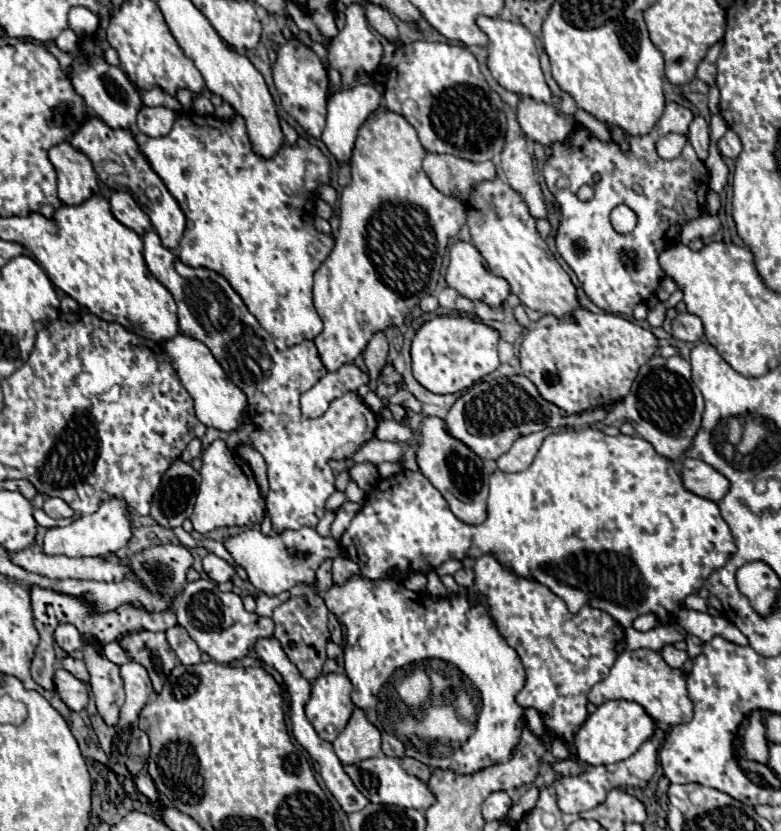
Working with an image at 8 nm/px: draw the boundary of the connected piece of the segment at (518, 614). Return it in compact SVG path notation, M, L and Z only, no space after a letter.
M484 554L476 558L474 562L474 584L472 588L466 588L466 596L470 604L484 604L488 608L490 618L494 620L500 636L504 636L506 644L516 650L516 654L522 660L522 666L526 670L526 682L524 688L516 694L516 702L522 708L536 708L544 720L544 726L552 738L560 738L568 744L570 754L576 756L574 748L574 734L580 730L580 726L586 722L588 716L588 692L590 688L604 680L608 676L616 656L624 650L624 628L614 622L608 612L602 612L598 608L592 608L584 604L580 612L570 614L564 600L558 598L550 588L536 580L520 578L508 568L504 568L494 556Z

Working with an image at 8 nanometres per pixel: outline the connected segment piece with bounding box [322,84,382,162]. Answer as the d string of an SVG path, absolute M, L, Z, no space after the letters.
M358 84L352 90L340 90L336 92L330 102L328 102L328 120L326 120L326 128L322 132L322 140L328 146L328 150L336 156L338 162L346 162L352 158L352 148L358 136L358 130L362 126L362 122L366 122L366 118L380 108L382 96L374 86L368 84Z

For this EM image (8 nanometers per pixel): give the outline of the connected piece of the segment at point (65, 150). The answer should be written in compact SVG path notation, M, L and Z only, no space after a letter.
M62 142L48 150L48 158L56 168L58 198L64 204L82 204L92 194L98 194L98 176L84 152Z

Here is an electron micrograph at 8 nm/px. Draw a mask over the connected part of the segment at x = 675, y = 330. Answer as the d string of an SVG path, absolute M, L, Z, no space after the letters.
M676 314L676 318L672 320L672 336L684 342L698 342L704 334L704 326L702 320L694 314Z

